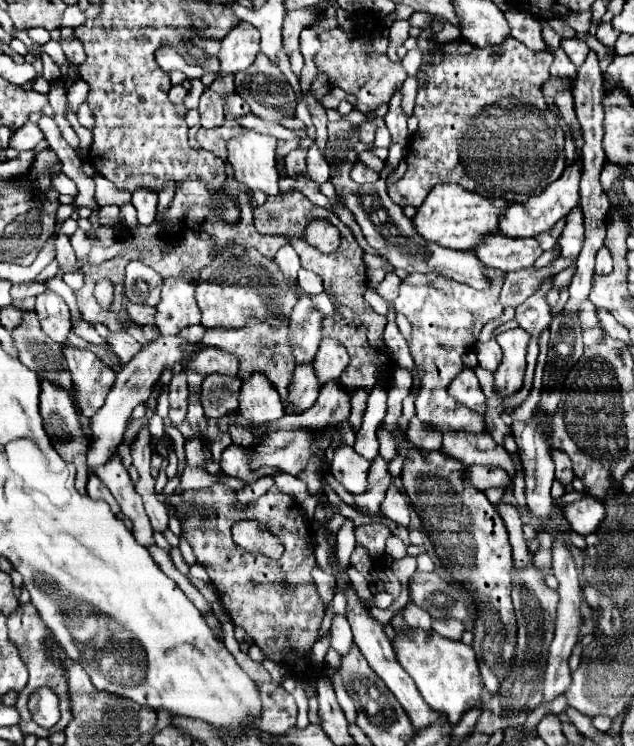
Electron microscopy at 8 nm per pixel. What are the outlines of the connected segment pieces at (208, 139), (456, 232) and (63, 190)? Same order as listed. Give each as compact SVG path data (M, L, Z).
M225 122L221 128L213 128L213 130L197 130L197 142L201 144L203 150L211 150L213 154L217 154L219 158L227 160L227 140L237 136L237 132L241 132L241 126L233 126L229 122Z
M437 184L425 198L425 202L417 208L413 218L415 230L429 242L435 242L445 248L477 248L487 234L497 230L497 222L501 214L505 214L509 202L505 198L479 196L477 192L463 190L459 184Z
M62 172L57 176L51 176L51 185L60 194L71 195L73 197L76 197L78 194L75 183Z

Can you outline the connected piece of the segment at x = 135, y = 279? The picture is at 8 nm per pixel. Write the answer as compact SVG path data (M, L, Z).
M131 262L125 274L125 294L135 304L155 306L159 302L163 278L141 262Z

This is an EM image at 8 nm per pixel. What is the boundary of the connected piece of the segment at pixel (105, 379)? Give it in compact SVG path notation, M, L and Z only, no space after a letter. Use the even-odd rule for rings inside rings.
M63 348L73 378L73 398L79 412L91 418L103 404L115 382L115 370L107 368L95 354L79 348Z

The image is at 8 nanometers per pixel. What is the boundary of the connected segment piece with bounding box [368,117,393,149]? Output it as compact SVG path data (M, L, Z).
M376 117L376 118L369 118L368 120L373 120L375 124L377 124L374 146L389 149L393 141L386 127L384 119L381 117Z

